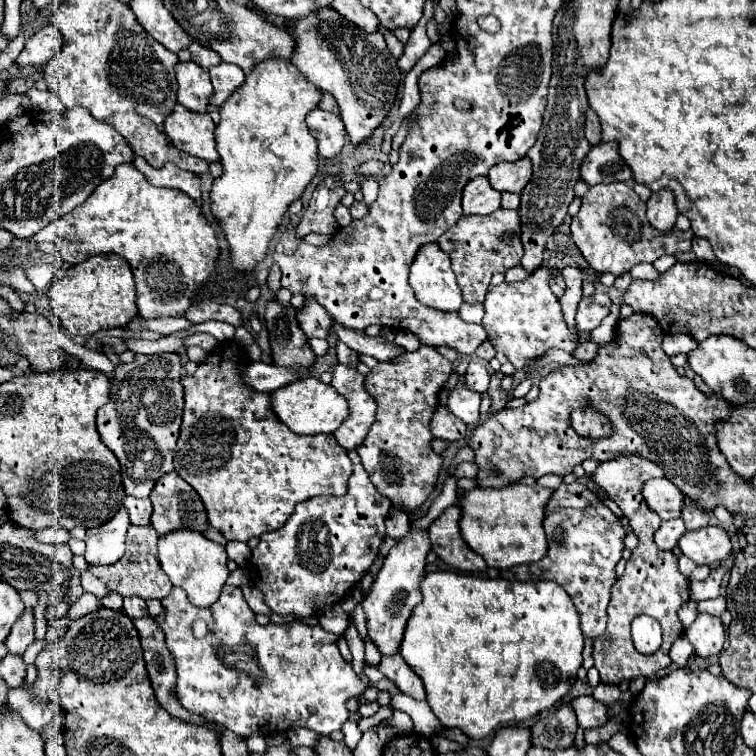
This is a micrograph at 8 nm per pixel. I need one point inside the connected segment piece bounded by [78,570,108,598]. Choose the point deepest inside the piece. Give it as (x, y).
(89, 583)

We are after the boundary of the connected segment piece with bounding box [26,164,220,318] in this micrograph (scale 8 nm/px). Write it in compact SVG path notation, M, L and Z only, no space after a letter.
M134 164L116 168L112 178L96 186L96 190L88 196L84 204L64 214L64 218L56 218L54 222L44 226L38 234L26 238L26 242L54 242L60 258L68 264L78 264L98 254L122 256L130 264L136 280L136 292L138 292L136 306L140 318L184 316L184 312L192 306L192 298L200 292L200 284L214 272L214 262L220 252L216 232L210 228L210 224L206 222L194 200L180 190L150 186Z

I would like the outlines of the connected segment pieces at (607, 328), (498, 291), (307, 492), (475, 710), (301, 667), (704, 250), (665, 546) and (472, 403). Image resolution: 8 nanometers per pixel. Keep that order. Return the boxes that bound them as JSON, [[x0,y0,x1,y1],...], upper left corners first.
[[590,314,618,344],[482,266,578,370],[174,340,352,542],[400,572,584,740],[156,584,366,738],[692,238,716,262],[654,518,686,550],[448,382,480,424]]

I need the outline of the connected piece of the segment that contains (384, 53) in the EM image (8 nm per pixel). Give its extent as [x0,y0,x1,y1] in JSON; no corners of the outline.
[286,6,402,144]

